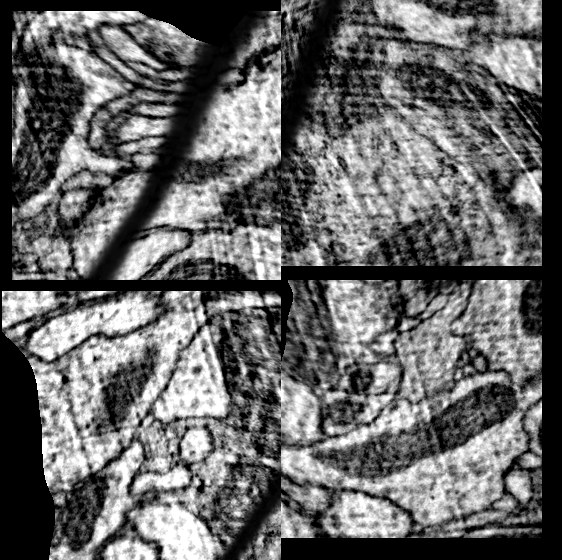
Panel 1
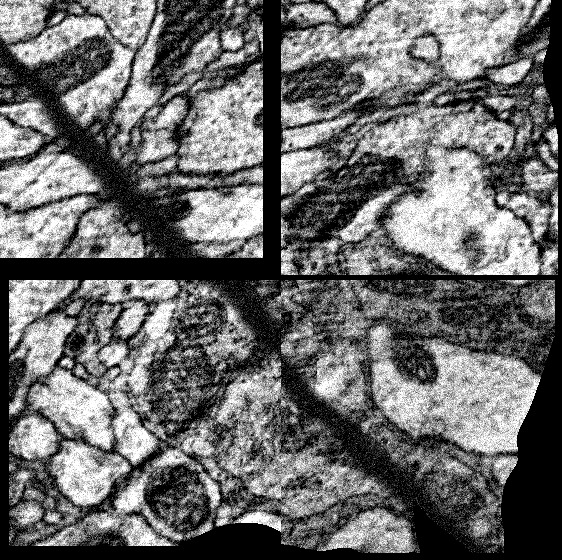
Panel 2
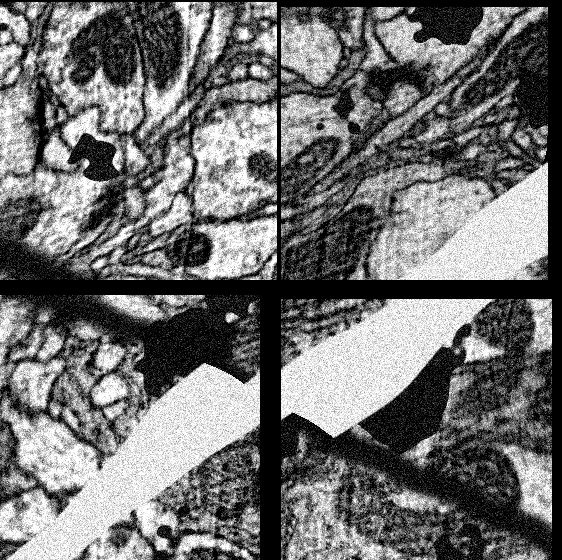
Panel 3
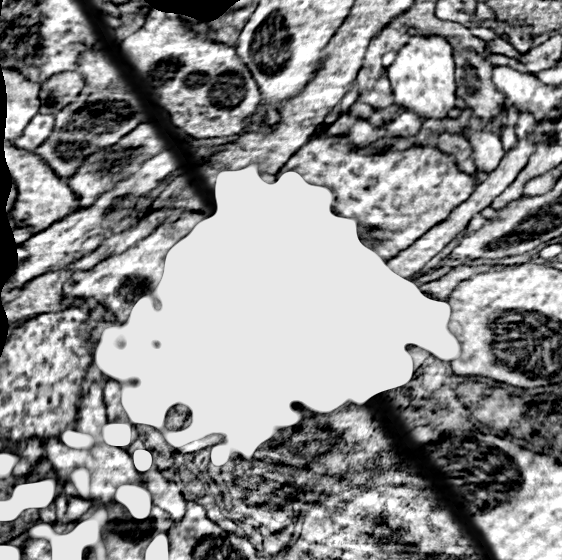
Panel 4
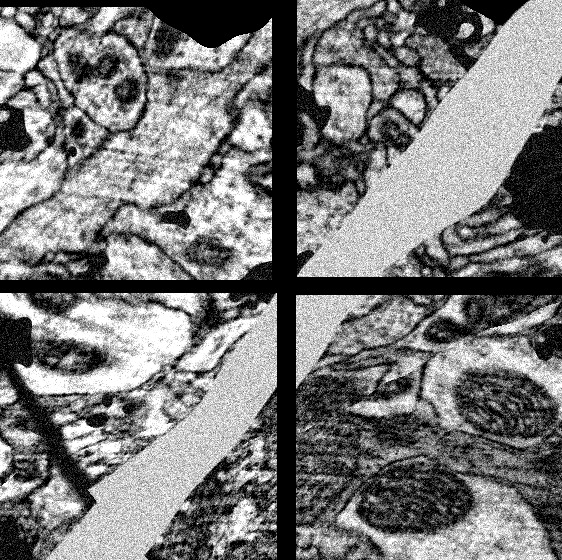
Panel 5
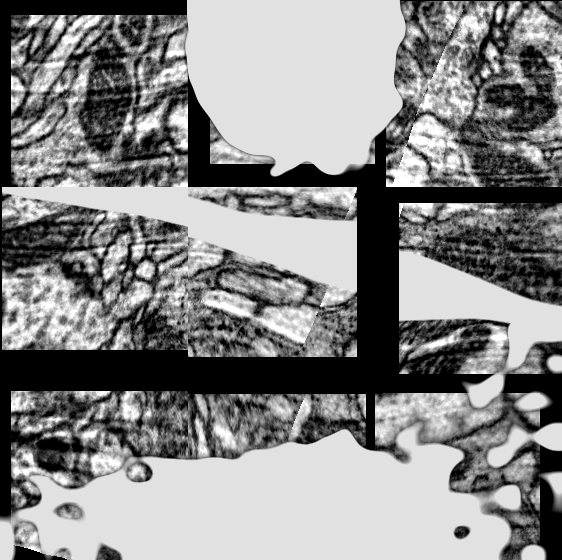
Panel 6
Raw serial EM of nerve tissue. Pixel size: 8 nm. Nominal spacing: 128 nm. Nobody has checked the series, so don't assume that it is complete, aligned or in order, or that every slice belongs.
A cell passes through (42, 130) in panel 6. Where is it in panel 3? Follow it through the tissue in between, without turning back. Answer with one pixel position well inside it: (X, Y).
(7, 132)

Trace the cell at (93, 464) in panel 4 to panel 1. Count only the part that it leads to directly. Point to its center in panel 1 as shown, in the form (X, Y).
(184, 542)

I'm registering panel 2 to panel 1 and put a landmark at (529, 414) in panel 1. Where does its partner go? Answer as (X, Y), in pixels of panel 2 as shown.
(134, 64)

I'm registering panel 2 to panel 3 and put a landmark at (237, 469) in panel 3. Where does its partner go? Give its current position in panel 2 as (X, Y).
(203, 377)

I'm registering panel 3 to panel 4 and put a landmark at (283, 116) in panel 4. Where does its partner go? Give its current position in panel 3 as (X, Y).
(175, 85)

